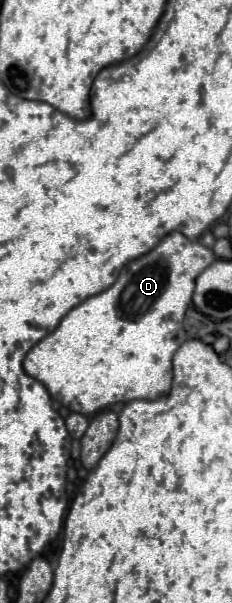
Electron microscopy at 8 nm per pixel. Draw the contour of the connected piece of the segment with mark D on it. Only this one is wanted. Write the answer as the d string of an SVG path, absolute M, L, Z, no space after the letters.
M180 232L168 234L168 236L166 236L156 248L152 248L148 254L144 254L144 256L132 260L130 264L126 264L126 268L120 272L118 280L116 280L108 290L104 290L104 292L100 292L98 296L92 296L92 298L84 300L80 306L72 308L72 310L62 318L60 326L58 326L52 334L48 334L44 340L40 340L40 342L26 354L26 358L24 358L24 372L26 372L28 376L36 378L38 382L42 382L42 384L46 386L48 394L50 394L54 400L58 400L62 406L66 406L66 408L72 410L72 412L84 414L84 416L90 416L88 412L98 412L98 410L102 410L102 408L106 408L106 406L112 406L112 404L118 404L118 402L120 402L120 404L126 404L126 402L132 402L132 400L156 400L156 398L168 394L170 388L172 388L172 356L174 356L174 352L178 350L178 346L186 342L186 332L184 332L182 322L184 322L184 314L186 314L186 310L188 310L188 306L190 306L190 302L192 302L192 296L196 285L196 276L198 276L206 266L210 266L214 260L216 260L216 258L214 258L214 252L212 252L210 248L202 246L200 242L188 240L188 238L186 238L184 234L180 234Z

